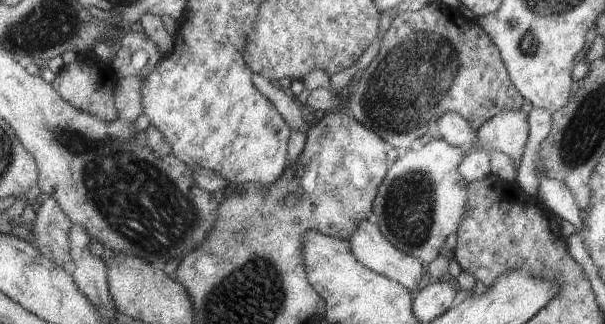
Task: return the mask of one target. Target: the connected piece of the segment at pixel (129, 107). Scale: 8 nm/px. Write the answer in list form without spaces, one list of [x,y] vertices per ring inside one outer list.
[[[128,75],[116,81],[114,107],[116,111],[120,111],[120,119],[136,121],[140,115],[144,115],[144,105],[142,105],[144,97],[142,97],[140,77],[142,75]]]

